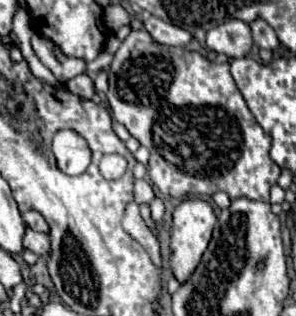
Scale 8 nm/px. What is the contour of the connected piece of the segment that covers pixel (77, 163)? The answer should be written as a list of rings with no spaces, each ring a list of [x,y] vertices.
[[[59,131],[53,137],[51,153],[55,157],[55,165],[65,175],[81,175],[87,165],[91,163],[91,153],[83,137],[79,137],[75,131]]]

